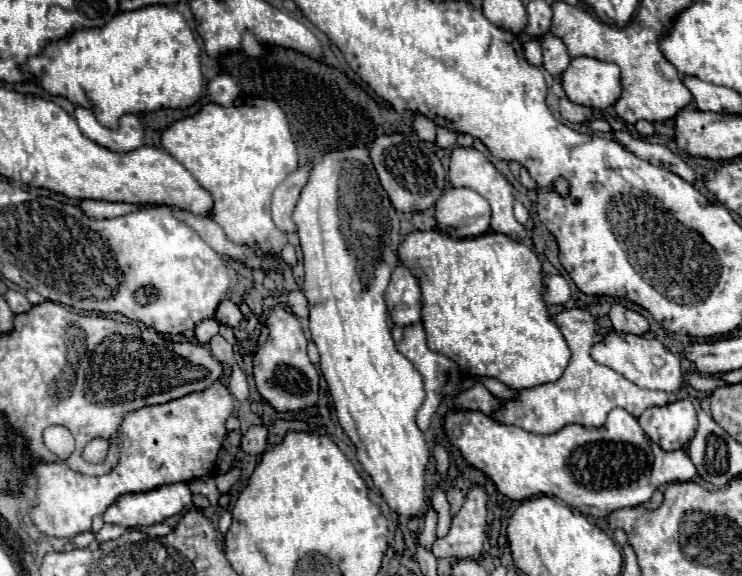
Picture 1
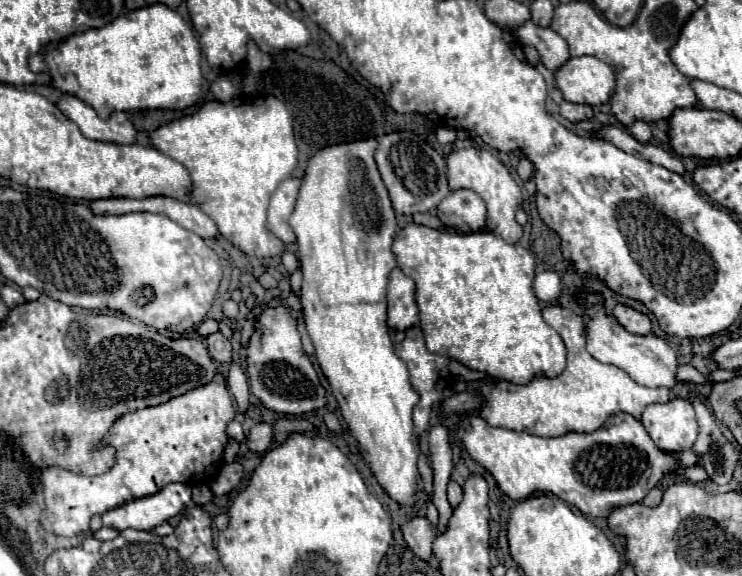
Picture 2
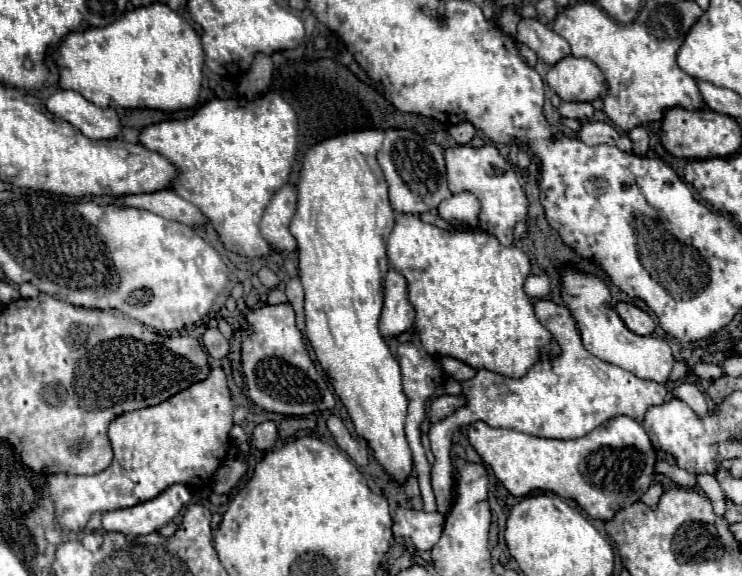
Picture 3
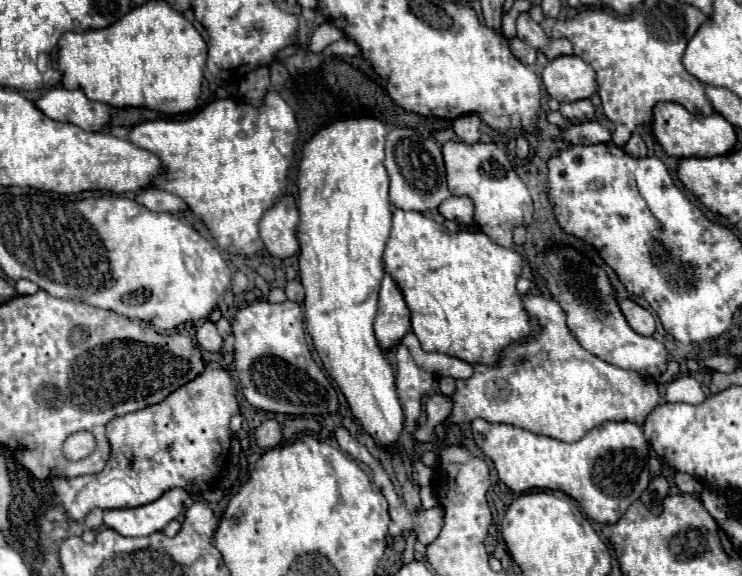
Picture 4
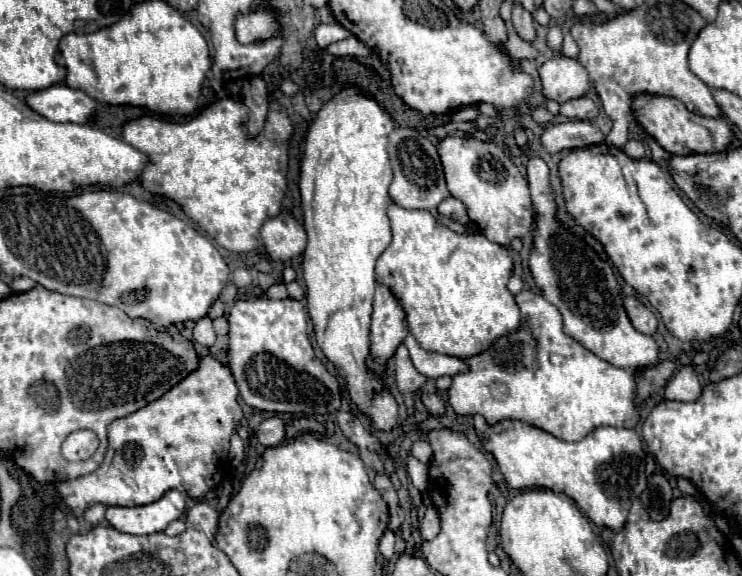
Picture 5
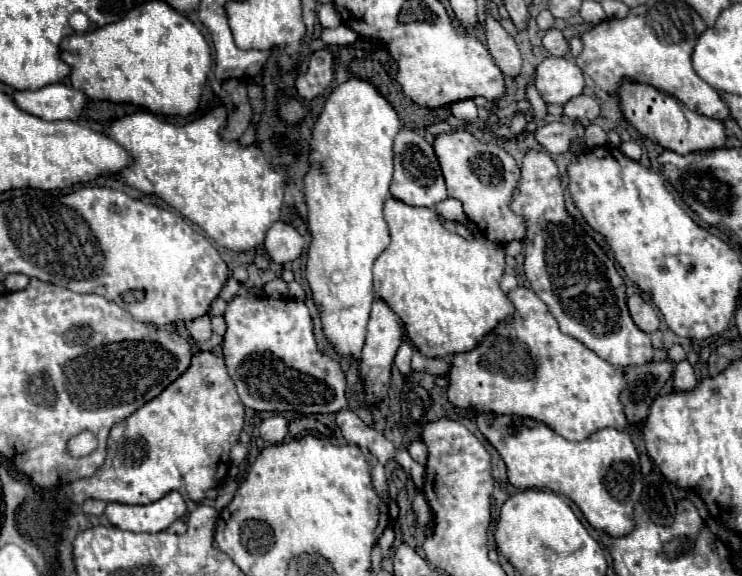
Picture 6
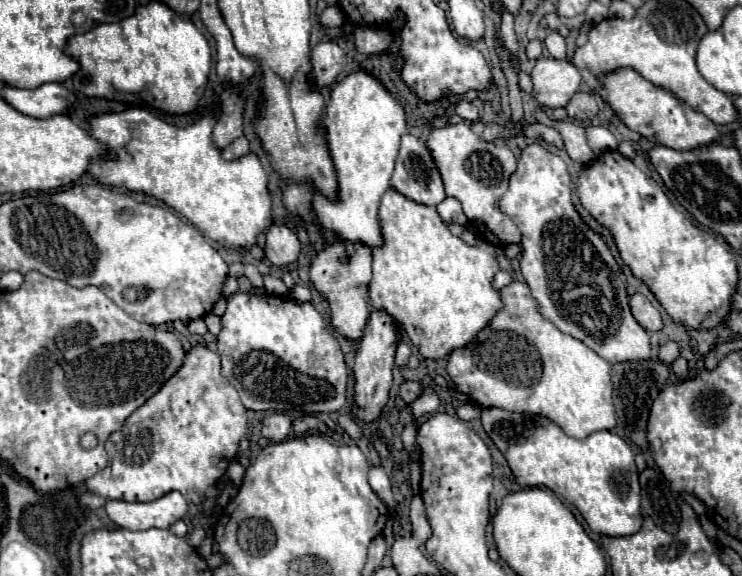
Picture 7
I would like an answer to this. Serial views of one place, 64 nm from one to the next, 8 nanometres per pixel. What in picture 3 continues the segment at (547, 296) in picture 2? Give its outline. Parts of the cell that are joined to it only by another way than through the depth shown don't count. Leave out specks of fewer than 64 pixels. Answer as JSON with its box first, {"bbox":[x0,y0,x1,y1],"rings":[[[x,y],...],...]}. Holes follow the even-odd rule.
{"bbox":[524,274,550,298],"rings":[[[540,274],[540,276],[528,276],[524,280],[524,292],[530,298],[546,298],[548,290],[550,290],[550,280],[544,274]]]}

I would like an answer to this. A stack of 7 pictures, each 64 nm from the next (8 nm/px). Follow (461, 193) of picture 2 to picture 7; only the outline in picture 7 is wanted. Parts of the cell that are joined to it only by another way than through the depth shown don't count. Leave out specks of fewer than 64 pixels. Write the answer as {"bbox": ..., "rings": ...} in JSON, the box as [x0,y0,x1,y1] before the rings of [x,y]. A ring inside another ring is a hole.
{"bbox":[438,198,468,224],"rings":[[[446,198],[446,200],[442,200],[442,202],[438,204],[438,214],[440,214],[440,218],[442,218],[446,224],[452,224],[452,222],[456,222],[456,224],[466,224],[466,222],[468,222],[468,218],[464,216],[462,206],[460,206],[460,202],[458,202],[456,198]]]}

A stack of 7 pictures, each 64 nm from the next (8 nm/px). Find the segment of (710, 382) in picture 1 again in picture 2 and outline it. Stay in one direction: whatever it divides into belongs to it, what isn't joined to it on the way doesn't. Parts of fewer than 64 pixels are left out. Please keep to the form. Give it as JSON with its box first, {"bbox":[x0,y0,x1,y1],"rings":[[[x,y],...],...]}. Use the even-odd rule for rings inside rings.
{"bbox":[676,364,708,384],"rings":[[[684,364],[684,366],[678,366],[676,370],[676,380],[682,380],[682,382],[694,382],[694,384],[704,384],[708,382],[696,368],[692,368],[690,364]]]}

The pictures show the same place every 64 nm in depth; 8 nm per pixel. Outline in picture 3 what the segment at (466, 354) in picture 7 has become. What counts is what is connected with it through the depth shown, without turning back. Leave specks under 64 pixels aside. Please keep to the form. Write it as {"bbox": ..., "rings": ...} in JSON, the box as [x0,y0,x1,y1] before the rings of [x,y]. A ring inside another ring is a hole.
{"bbox":[428,300,668,514],"rings":[[[536,300],[534,314],[540,324],[552,334],[552,338],[560,346],[558,356],[542,356],[522,378],[508,378],[490,370],[480,368],[474,378],[462,382],[462,398],[466,404],[458,408],[452,416],[434,424],[428,432],[430,448],[436,456],[432,466],[432,488],[436,494],[438,510],[442,514],[448,512],[452,498],[452,456],[448,450],[448,440],[460,424],[470,424],[476,420],[486,422],[488,426],[512,428],[532,436],[558,438],[558,440],[574,440],[592,432],[600,424],[620,414],[630,416],[632,420],[644,420],[644,414],[650,406],[662,404],[668,396],[664,384],[642,380],[628,370],[622,370],[614,364],[608,364],[596,356],[592,356],[580,340],[580,332],[576,330],[576,322],[566,306],[558,306],[552,300]]]}

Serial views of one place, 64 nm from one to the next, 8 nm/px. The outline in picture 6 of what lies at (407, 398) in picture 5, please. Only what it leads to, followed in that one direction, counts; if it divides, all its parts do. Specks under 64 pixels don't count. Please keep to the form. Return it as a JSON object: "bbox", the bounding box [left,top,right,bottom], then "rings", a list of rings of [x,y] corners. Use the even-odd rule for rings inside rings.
{"bbox":[394,342,412,376],"rings":[[[402,342],[398,352],[396,352],[396,358],[394,358],[394,364],[400,368],[400,372],[404,376],[408,376],[412,372],[410,368],[410,358],[412,358],[412,346],[408,342]]]}

